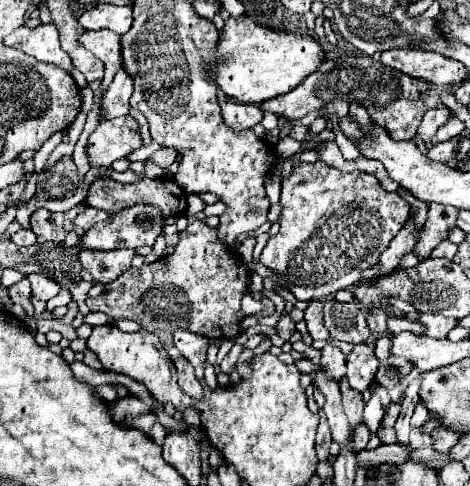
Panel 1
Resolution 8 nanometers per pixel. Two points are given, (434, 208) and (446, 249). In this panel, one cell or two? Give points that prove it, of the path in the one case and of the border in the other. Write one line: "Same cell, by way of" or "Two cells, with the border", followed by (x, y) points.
Two cells, with the border (430, 256), (431, 251), (433, 251), (433, 249), (441, 241), (443, 241), (443, 239), (448, 239)

